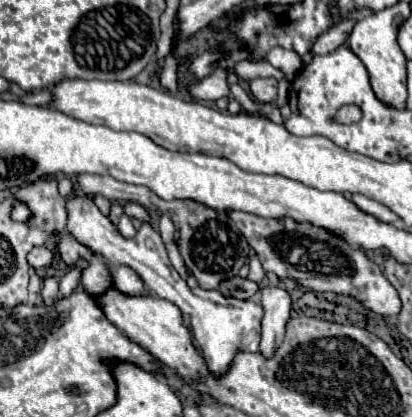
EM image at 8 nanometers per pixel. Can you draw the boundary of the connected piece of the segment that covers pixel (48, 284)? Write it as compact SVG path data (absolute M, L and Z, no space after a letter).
M49 276L49 278L45 278L45 280L43 280L41 296L43 296L43 298L55 298L55 296L57 296L57 288L59 288L59 282L61 282L59 276Z

